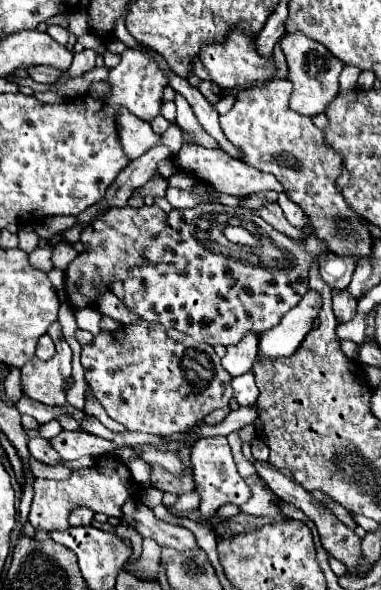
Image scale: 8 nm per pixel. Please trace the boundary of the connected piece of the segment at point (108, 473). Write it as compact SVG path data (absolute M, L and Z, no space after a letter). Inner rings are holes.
M104 456L98 460L96 468L82 468L74 470L68 480L34 480L34 498L32 498L32 510L30 510L30 524L36 530L62 530L70 528L66 524L66 518L70 516L70 510L78 506L86 506L92 512L100 512L106 516L120 518L120 506L130 496L140 496L142 488L132 480L130 470L120 464L120 460Z

